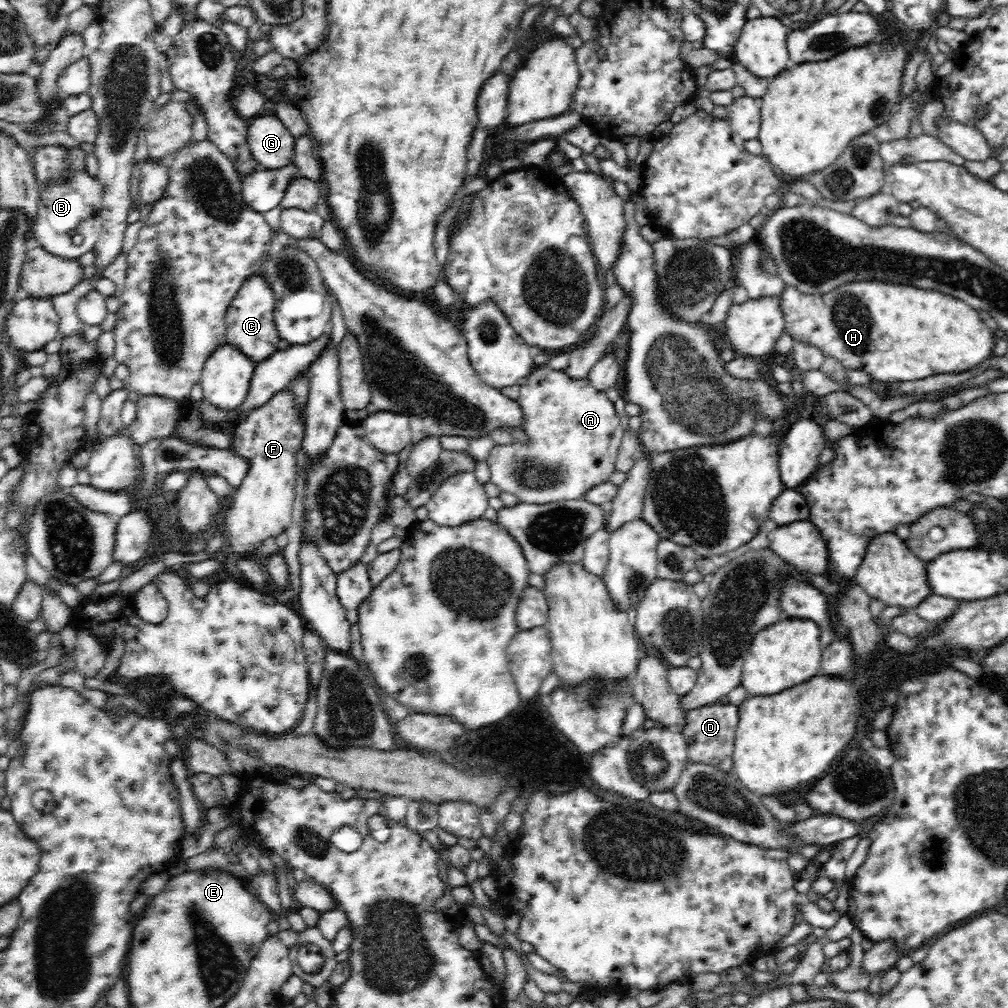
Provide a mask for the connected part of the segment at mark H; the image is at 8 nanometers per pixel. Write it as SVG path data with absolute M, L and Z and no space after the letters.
M880 281L847 282L839 287L839 289L836 289L832 293L822 296L812 296L799 292L797 288L785 285L784 291L781 294L784 298L784 318L787 319L787 334L790 338L792 336L793 338L799 338L802 342L819 348L825 357L833 356L837 358L846 369L861 370L862 372L866 372L866 374L870 374L872 379L876 378L876 380L886 383L910 382L926 378L926 376L934 377L937 374L950 374L950 372L952 374L954 372L956 374L974 373L976 369L980 369L978 366L986 365L988 360L994 356L992 349L998 338L994 333L990 332L990 328L982 321L980 315L978 315L978 311L975 308L970 308L970 305L960 300L960 298L955 298L939 291L915 289L914 287L905 285L900 285L900 288L898 288L898 284L886 284L886 282L880 284Z

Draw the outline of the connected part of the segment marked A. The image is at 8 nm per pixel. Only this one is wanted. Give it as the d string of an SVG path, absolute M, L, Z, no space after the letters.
M548 365L536 367L527 377L526 384L520 387L516 399L525 414L526 422L523 430L529 438L529 443L510 443L495 445L486 459L491 471L490 481L502 492L516 496L519 503L549 504L562 500L581 499L590 486L605 483L616 471L614 462L620 448L620 442L625 429L620 425L620 419L614 403L606 393L596 392L588 379L572 379L566 371L551 369Z

